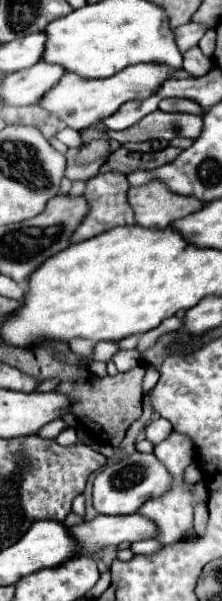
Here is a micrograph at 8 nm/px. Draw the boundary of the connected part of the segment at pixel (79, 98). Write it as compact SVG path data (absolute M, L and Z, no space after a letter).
M135 64L135 66L125 68L123 72L117 72L111 78L103 78L103 80L85 80L85 78L73 74L73 72L67 72L61 78L61 82L57 86L53 86L43 96L43 100L39 104L45 110L57 114L69 128L83 130L83 128L95 126L97 122L101 122L109 114L117 112L121 108L121 104L125 104L129 100L145 100L145 98L149 98L153 92L157 92L157 88L173 72L177 72L177 68L167 66L167 64Z

